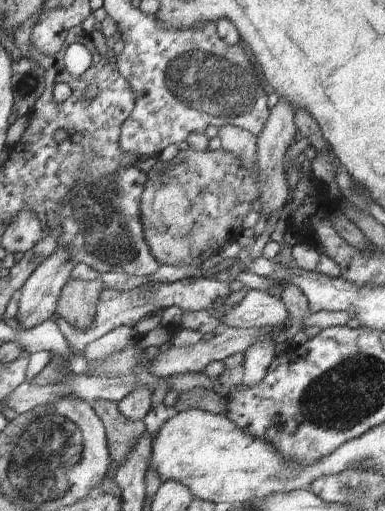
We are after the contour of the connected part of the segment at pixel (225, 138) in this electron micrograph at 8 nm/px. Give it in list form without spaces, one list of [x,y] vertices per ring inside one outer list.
[[[234,125],[219,128],[221,148],[231,152],[240,161],[247,162],[253,168],[257,167],[258,155],[256,136],[249,131]]]

